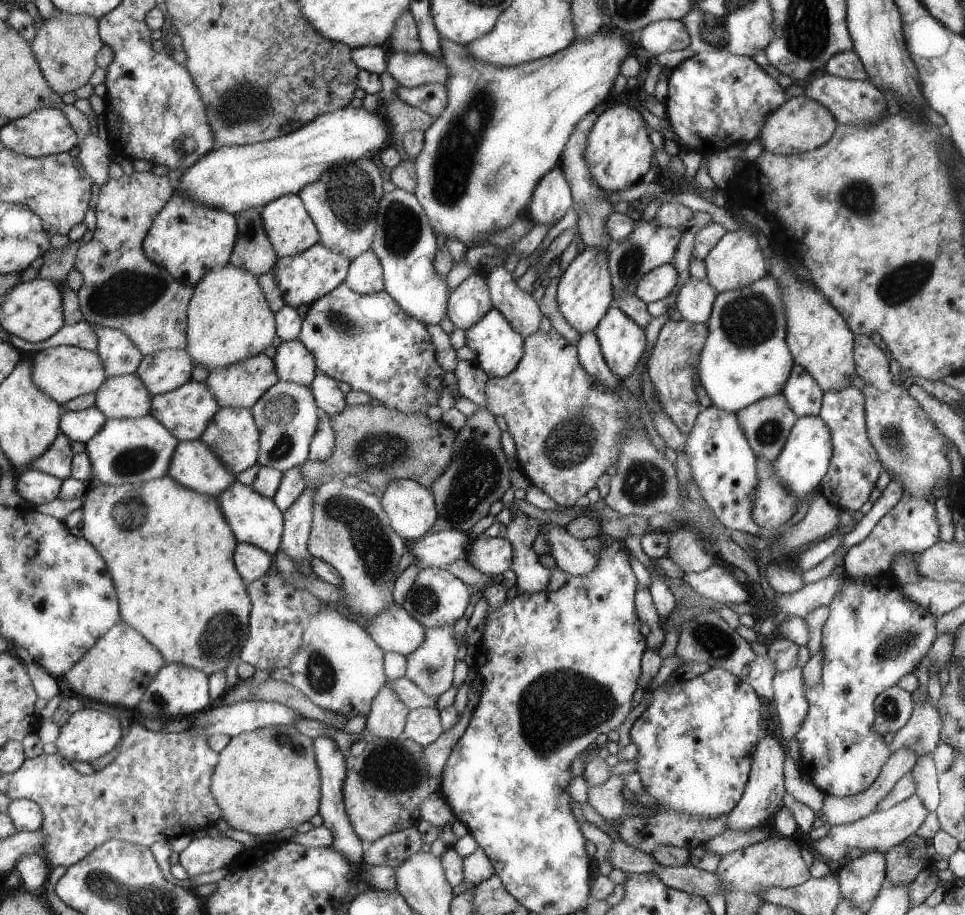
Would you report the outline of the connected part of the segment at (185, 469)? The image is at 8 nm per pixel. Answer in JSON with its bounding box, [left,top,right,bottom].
[167,439,235,497]

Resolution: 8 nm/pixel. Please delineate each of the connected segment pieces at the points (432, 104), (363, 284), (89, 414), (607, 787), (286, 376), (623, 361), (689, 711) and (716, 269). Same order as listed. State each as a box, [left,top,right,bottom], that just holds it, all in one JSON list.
[[395,84,447,120],[345,250,383,295],[62,405,108,445],[587,774,625,821],[273,338,317,387],[593,307,645,381],[628,668,761,818],[703,230,769,292]]

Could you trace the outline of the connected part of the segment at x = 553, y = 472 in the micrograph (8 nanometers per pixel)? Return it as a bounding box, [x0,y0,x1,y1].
[485,329,639,508]

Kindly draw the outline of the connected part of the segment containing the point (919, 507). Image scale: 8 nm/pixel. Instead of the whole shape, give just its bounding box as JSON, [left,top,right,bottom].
[843,494,939,578]

